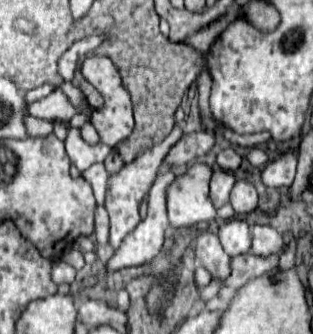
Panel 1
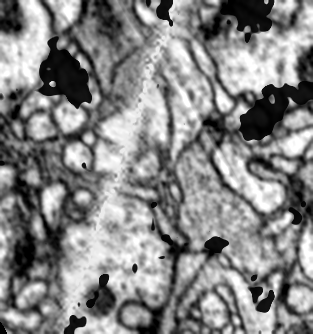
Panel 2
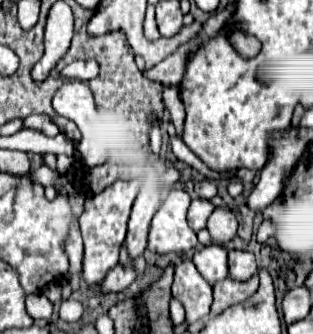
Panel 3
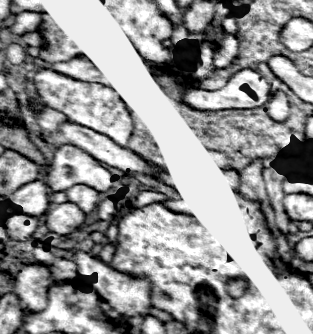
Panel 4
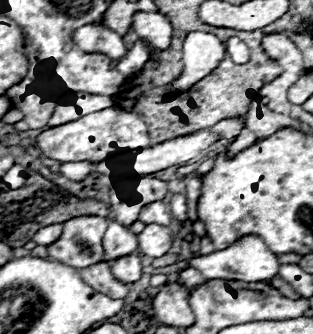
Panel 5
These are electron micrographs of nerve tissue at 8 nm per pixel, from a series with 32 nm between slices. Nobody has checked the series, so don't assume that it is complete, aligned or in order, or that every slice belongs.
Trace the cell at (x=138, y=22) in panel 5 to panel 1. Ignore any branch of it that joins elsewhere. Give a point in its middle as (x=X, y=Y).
(x=75, y=96)

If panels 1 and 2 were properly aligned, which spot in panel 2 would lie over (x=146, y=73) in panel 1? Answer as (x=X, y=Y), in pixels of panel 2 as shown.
(x=221, y=213)

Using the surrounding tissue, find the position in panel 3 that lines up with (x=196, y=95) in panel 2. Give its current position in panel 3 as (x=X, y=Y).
(x=98, y=222)

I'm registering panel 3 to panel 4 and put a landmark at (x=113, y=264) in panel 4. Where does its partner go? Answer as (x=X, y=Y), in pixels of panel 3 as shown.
(x=257, y=168)

